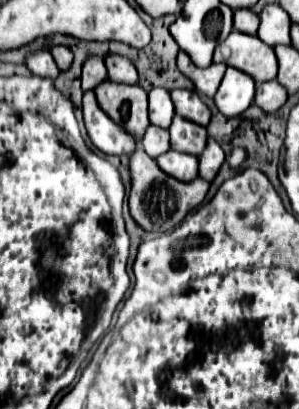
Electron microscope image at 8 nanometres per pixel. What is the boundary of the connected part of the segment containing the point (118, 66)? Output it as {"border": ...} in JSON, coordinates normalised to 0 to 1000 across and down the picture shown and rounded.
{"border":[[[358,134],[351,164],[365,174],[365,198],[391,198],[411,208],[452,208],[458,203],[458,169],[445,154],[405,134]]]}

